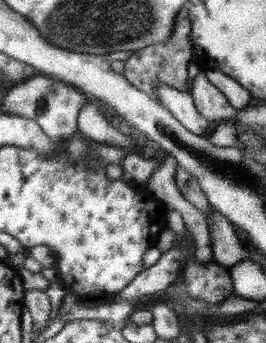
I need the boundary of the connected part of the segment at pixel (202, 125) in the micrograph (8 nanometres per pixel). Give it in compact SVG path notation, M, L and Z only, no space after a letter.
M161 84L155 86L155 94L157 101L164 105L188 131L200 137L208 133L209 123L196 109L188 91L181 92L171 86Z

